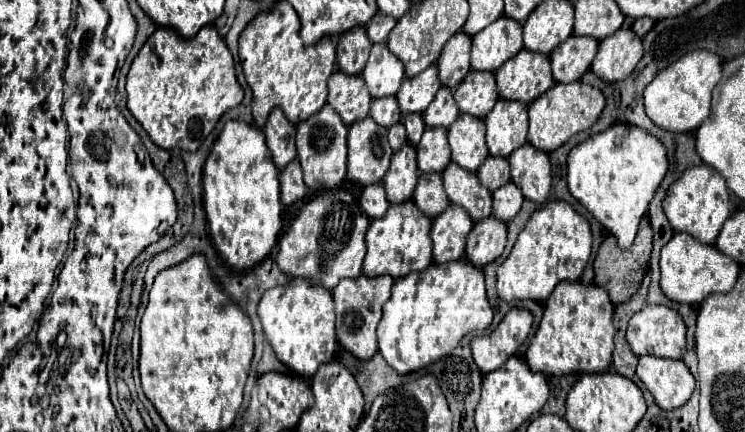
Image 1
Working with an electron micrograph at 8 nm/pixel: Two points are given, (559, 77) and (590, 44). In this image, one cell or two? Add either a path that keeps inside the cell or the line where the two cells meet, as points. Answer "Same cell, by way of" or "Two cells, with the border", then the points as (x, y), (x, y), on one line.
Same cell, by way of (569, 72), (577, 59)

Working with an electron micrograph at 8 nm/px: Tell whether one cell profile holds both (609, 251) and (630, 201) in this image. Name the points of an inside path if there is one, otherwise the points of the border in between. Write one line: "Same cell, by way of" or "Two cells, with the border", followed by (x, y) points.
Two cells, with the border (606, 233), (614, 235), (617, 244), (622, 249), (630, 248), (636, 238), (640, 221), (647, 216)

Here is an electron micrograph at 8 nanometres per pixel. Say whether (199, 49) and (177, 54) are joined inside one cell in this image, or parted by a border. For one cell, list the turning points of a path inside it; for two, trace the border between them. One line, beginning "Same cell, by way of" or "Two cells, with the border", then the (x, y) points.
Same cell, by way of (187, 51)

